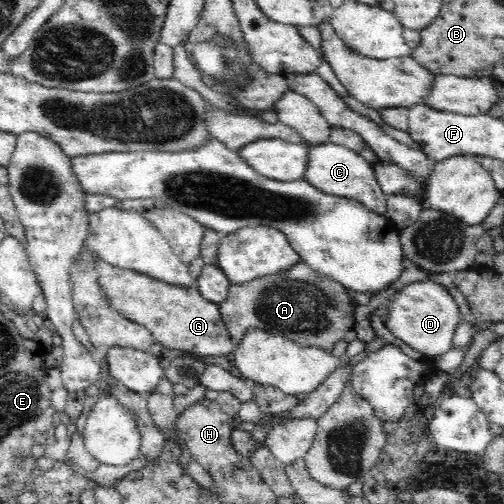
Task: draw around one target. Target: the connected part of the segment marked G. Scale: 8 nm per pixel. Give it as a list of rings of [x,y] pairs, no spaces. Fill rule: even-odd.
[[[98,261],[97,269],[100,273],[100,286],[103,286],[104,294],[109,298],[112,308],[119,310],[120,314],[124,315],[124,318],[144,325],[152,333],[152,339],[155,342],[160,342],[166,348],[185,350],[188,353],[200,356],[232,355],[237,349],[237,344],[232,340],[223,321],[219,303],[210,302],[204,298],[200,294],[199,287],[196,284],[190,286],[168,284],[167,282],[150,278],[148,275],[140,274],[130,269],[121,269],[104,261]]]

